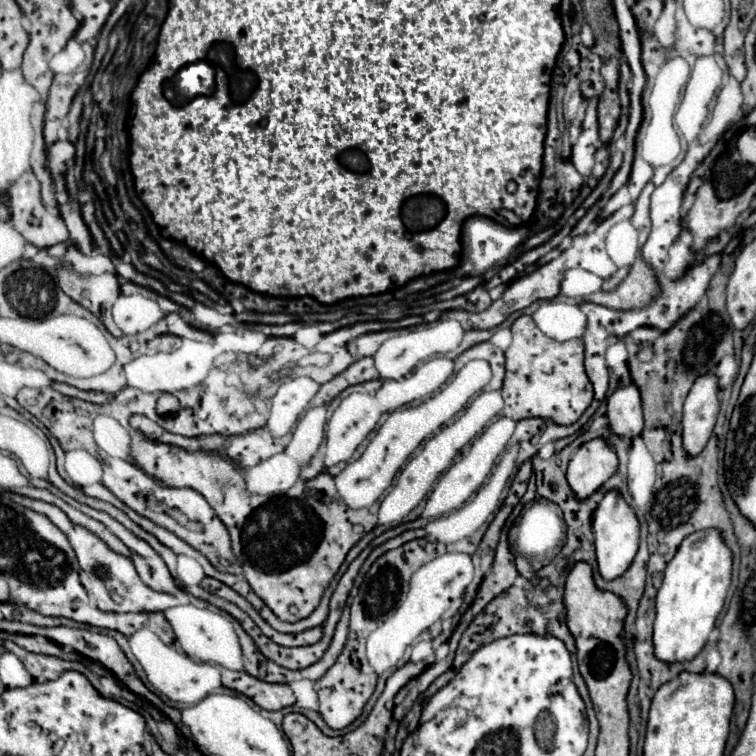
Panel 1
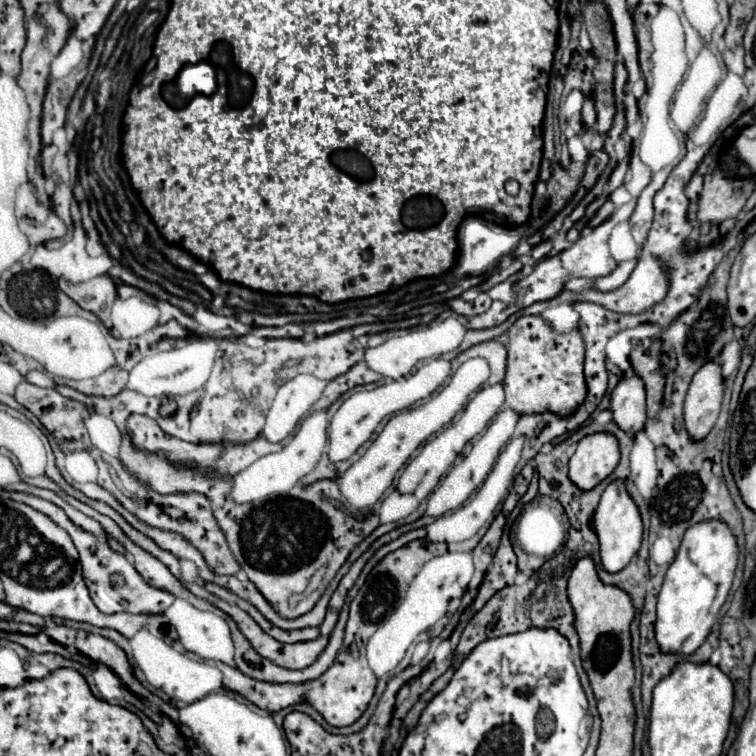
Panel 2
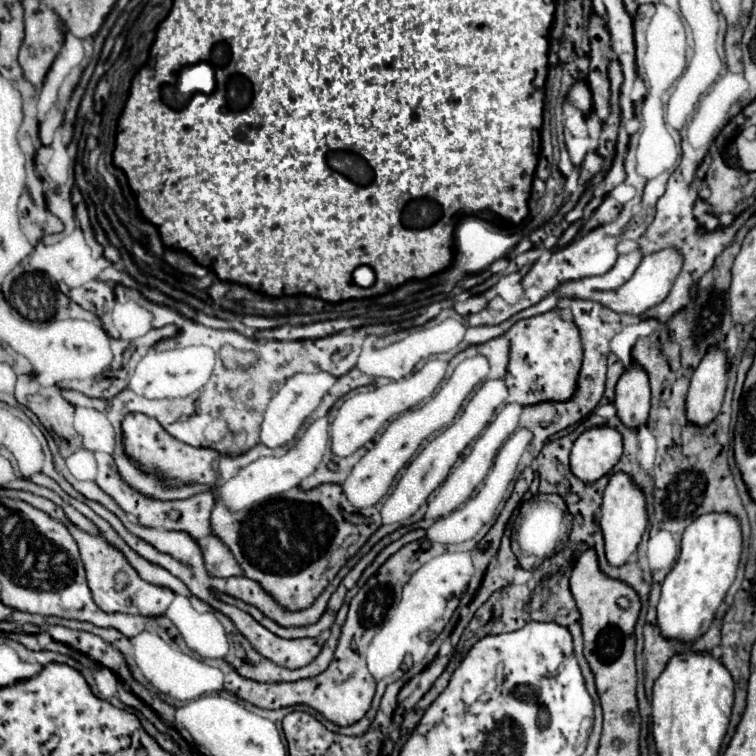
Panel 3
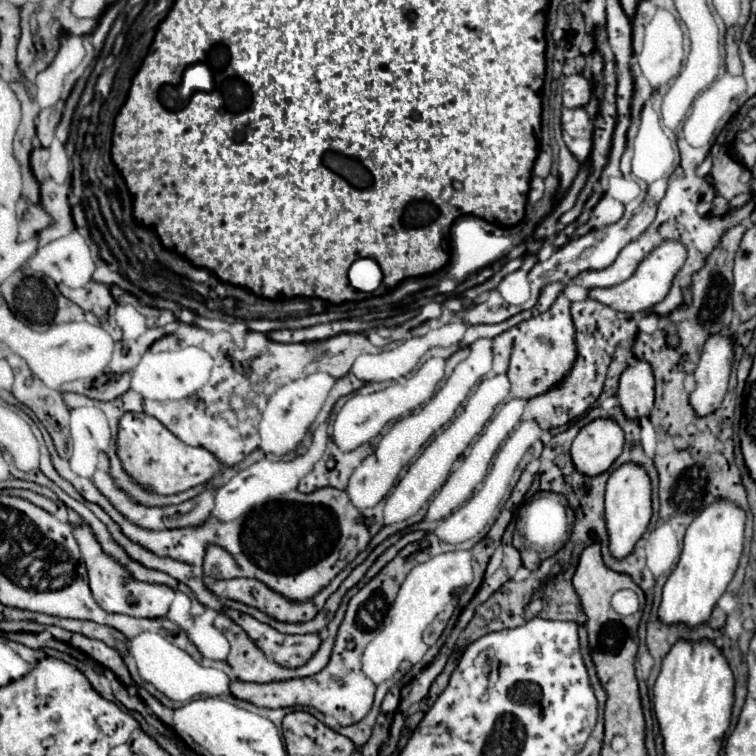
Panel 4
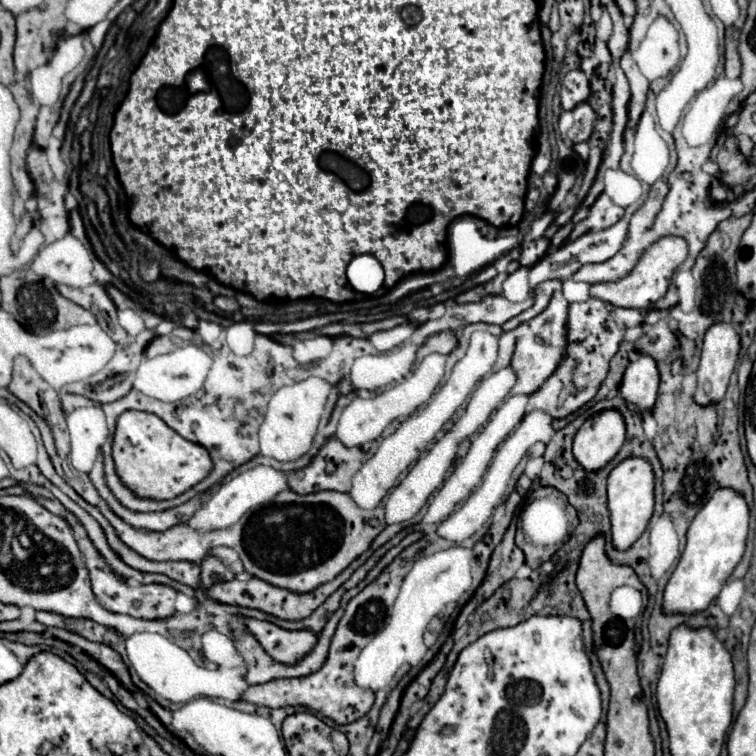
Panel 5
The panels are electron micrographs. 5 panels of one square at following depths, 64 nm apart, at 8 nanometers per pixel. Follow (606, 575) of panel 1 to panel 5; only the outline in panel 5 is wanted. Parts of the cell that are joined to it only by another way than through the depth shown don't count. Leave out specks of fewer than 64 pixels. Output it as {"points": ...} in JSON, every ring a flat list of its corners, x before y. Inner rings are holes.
{"points":[[622,460,610,472,608,510,612,526,612,544,616,550,628,550,646,530,654,512,654,472,646,460]]}

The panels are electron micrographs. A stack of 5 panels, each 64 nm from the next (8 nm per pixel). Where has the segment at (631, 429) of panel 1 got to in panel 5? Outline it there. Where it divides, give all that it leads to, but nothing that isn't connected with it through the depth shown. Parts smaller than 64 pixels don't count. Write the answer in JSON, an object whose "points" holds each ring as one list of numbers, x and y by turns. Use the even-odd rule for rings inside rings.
{"points":[[640,356,640,360,630,362,620,384,620,396,624,398,628,410,650,410,656,402,658,382,660,376,656,372,656,362,650,356]]}

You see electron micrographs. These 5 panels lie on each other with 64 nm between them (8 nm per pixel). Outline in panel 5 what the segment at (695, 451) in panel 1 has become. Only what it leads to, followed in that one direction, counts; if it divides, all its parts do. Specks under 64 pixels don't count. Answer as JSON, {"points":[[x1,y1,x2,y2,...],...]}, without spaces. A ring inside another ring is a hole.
{"points":[[734,322,714,324,706,332,704,346,702,346,702,356,700,356,700,366,696,370,696,376,698,376,698,388,696,388,696,394,694,394,696,404,712,406,712,404,716,404,724,398,730,374,732,374,732,370,736,366,736,360,738,360,738,352,740,352,740,336,736,332]]}

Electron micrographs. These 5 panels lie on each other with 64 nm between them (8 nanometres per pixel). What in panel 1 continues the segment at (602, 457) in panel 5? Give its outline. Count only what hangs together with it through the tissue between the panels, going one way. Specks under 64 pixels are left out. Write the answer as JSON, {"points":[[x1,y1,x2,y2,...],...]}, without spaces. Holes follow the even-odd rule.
{"points":[[602,438,590,440,580,446,568,464,568,484,578,500,592,496,618,468,616,454]]}

